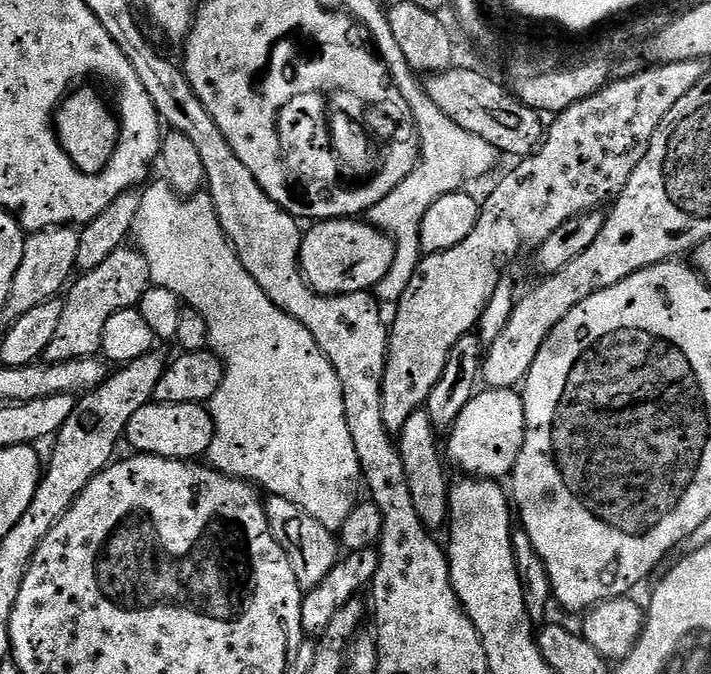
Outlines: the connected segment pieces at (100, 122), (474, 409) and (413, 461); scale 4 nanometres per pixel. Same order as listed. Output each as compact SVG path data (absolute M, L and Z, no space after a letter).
M77 87L61 101L53 116L53 127L64 152L85 176L99 176L112 161L120 137L119 117L92 88Z
M489 388L477 391L466 410L458 414L458 422L447 433L446 456L472 478L497 482L511 477L522 450L526 434L526 410L523 395L516 388Z
M427 410L410 414L406 426L398 433L398 447L402 458L402 470L406 470L406 486L410 486L410 499L414 502L414 510L418 510L418 518L430 530L443 529L449 523L448 490L450 479L444 469L445 457L442 455L442 444L438 441L438 433L434 422L430 422Z

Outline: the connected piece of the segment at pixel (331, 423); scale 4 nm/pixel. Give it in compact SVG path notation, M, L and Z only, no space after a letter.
M160 178L157 184L151 184L149 183L140 192L138 214L134 217L131 239L134 241L135 247L139 248L140 253L146 258L146 266L150 266L152 284L157 288L170 290L179 296L187 307L198 310L198 314L202 314L202 318L206 318L206 330L211 351L215 352L224 362L222 386L218 386L218 390L212 395L210 401L210 411L216 429L214 430L214 442L210 442L206 453L207 463L236 480L246 480L249 484L259 486L265 493L289 499L294 506L298 506L306 514L310 514L311 518L316 518L322 526L331 530L339 530L346 522L350 510L358 502L356 491L359 488L361 491L362 477L358 454L354 450L354 441L350 439L350 426L346 426L346 418L342 410L342 386L338 382L326 354L322 354L318 342L314 342L314 334L310 334L310 330L306 330L306 326L302 326L302 322L290 318L290 314L286 314L281 308L274 306L274 302L270 302L270 298L266 298L262 286L258 286L258 282L246 272L245 266L242 266L238 254L232 248L231 242L218 222L218 214L214 210L212 198L207 191L201 190L195 196L183 197L180 193L172 191L167 179Z

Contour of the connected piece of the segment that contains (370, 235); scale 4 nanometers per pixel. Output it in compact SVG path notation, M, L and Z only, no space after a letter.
M364 218L322 220L311 225L300 242L300 270L316 292L341 296L375 289L392 265L394 244L380 229Z

